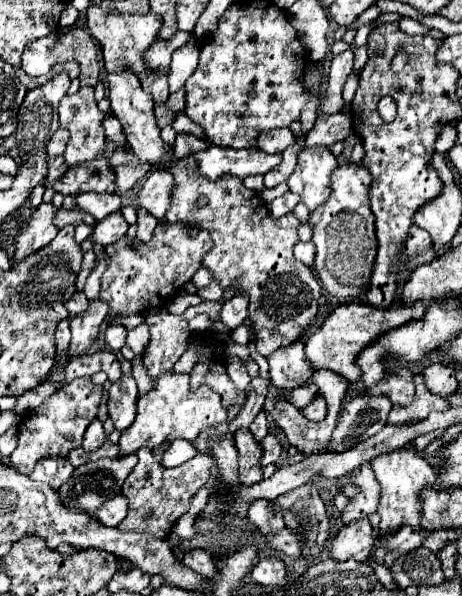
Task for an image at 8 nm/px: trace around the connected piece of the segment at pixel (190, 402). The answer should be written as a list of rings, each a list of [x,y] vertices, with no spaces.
[[[162,373],[156,379],[156,385],[150,393],[142,395],[138,399],[138,415],[134,423],[122,431],[120,435],[120,455],[136,453],[140,447],[156,449],[164,443],[168,443],[172,437],[186,437],[186,441],[196,441],[200,431],[218,427],[220,423],[226,423],[228,415],[226,409],[220,403],[220,395],[202,385],[196,391],[190,391],[188,375],[180,373]]]

